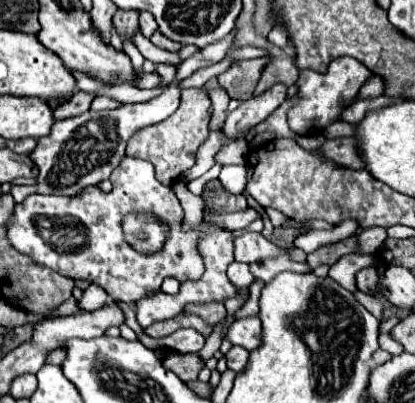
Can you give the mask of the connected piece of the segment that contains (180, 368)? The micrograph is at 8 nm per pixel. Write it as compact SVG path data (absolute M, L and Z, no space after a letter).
M170 352L164 360L162 366L172 370L176 376L180 376L182 382L192 382L198 378L204 362L200 354L184 354L184 352Z

